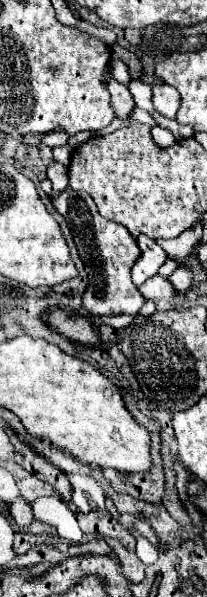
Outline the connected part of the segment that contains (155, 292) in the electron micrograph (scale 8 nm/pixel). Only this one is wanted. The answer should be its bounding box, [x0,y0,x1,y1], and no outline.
[138,274,178,300]

